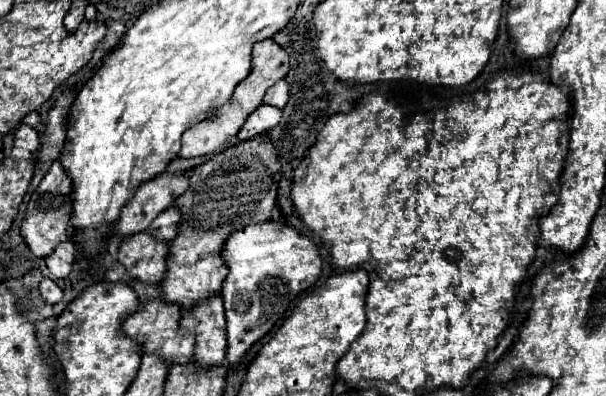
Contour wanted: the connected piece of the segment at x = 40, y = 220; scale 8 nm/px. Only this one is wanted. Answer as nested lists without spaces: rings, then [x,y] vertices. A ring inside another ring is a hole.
[[[54,160],[52,168],[48,170],[48,174],[42,178],[38,190],[34,190],[34,194],[30,196],[30,202],[26,206],[26,216],[24,222],[20,226],[20,236],[24,238],[24,242],[28,244],[28,248],[32,250],[34,256],[44,258],[48,256],[60,242],[70,240],[66,226],[70,222],[70,214],[72,214],[72,182],[66,176],[66,172],[62,170],[60,162]]]

